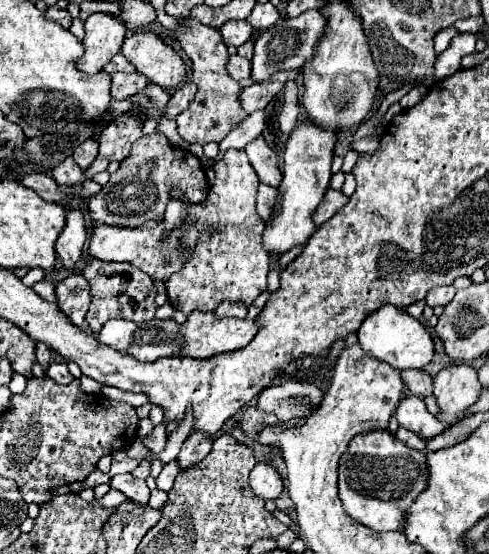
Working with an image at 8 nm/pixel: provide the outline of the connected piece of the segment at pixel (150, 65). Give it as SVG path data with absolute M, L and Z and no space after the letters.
M134 33L126 37L122 55L134 63L150 83L166 89L180 87L186 79L186 67L180 55L154 33Z

